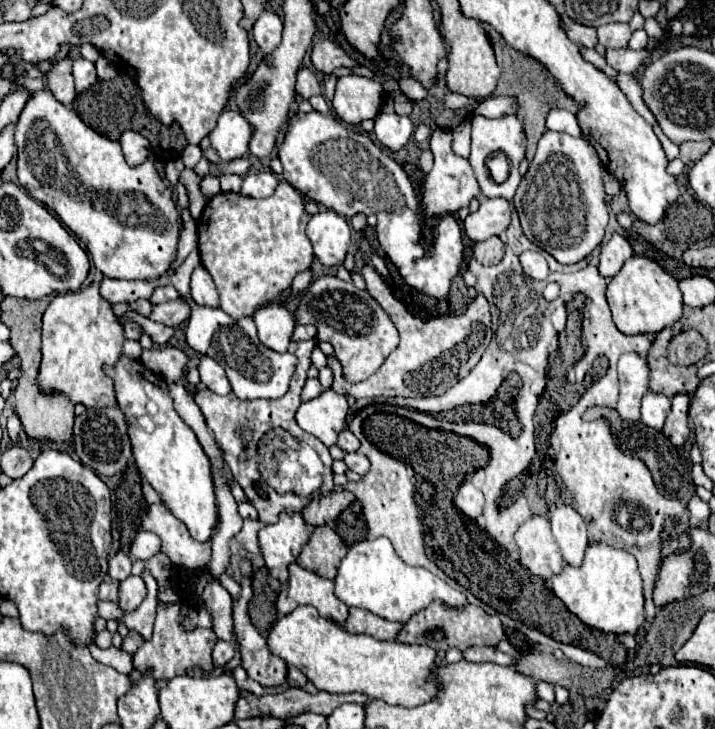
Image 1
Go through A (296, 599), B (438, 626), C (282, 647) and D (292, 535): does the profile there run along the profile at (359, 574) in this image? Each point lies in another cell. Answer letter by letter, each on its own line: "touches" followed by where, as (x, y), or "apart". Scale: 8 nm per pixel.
A: touches (337, 596)
B: touches (431, 602)
C: apart
D: apart

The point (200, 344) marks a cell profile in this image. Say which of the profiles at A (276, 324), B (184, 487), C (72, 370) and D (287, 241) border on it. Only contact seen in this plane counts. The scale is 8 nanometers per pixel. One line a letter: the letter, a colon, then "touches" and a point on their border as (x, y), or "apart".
A: touches (263, 343)
B: apart
C: apart
D: touches (231, 315)

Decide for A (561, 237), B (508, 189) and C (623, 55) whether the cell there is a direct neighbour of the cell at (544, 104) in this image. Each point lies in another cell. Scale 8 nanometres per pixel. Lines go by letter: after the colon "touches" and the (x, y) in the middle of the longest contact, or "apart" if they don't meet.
A: touches (536, 147)
B: touches (525, 134)
C: apart

